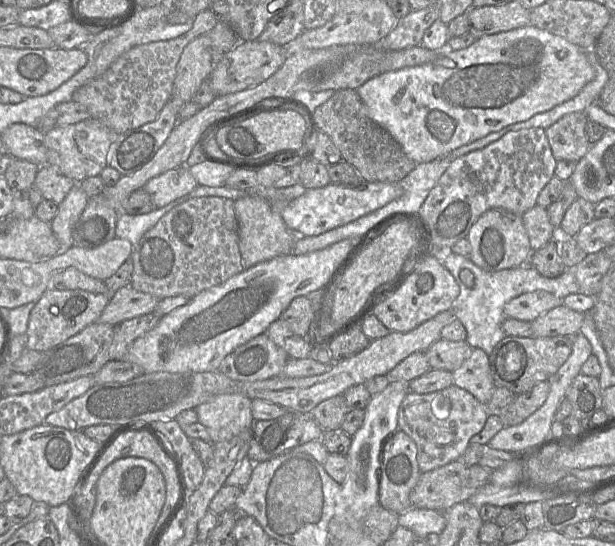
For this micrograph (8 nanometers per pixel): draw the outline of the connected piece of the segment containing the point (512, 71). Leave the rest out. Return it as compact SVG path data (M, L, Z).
M530 24L517 29L483 36L476 39L472 45L465 49L452 50L446 47L434 51L437 51L437 58L435 60L423 65L405 67L377 75L367 80L356 90L368 110L369 117L386 129L401 145L407 157L416 164L446 158L452 151L463 145L481 139L490 133L498 132L508 125L523 122L536 114L551 110L552 108L574 98L584 88L584 86L595 77L594 69L587 58L585 49L570 43L560 36L553 35L546 30L542 30Z

